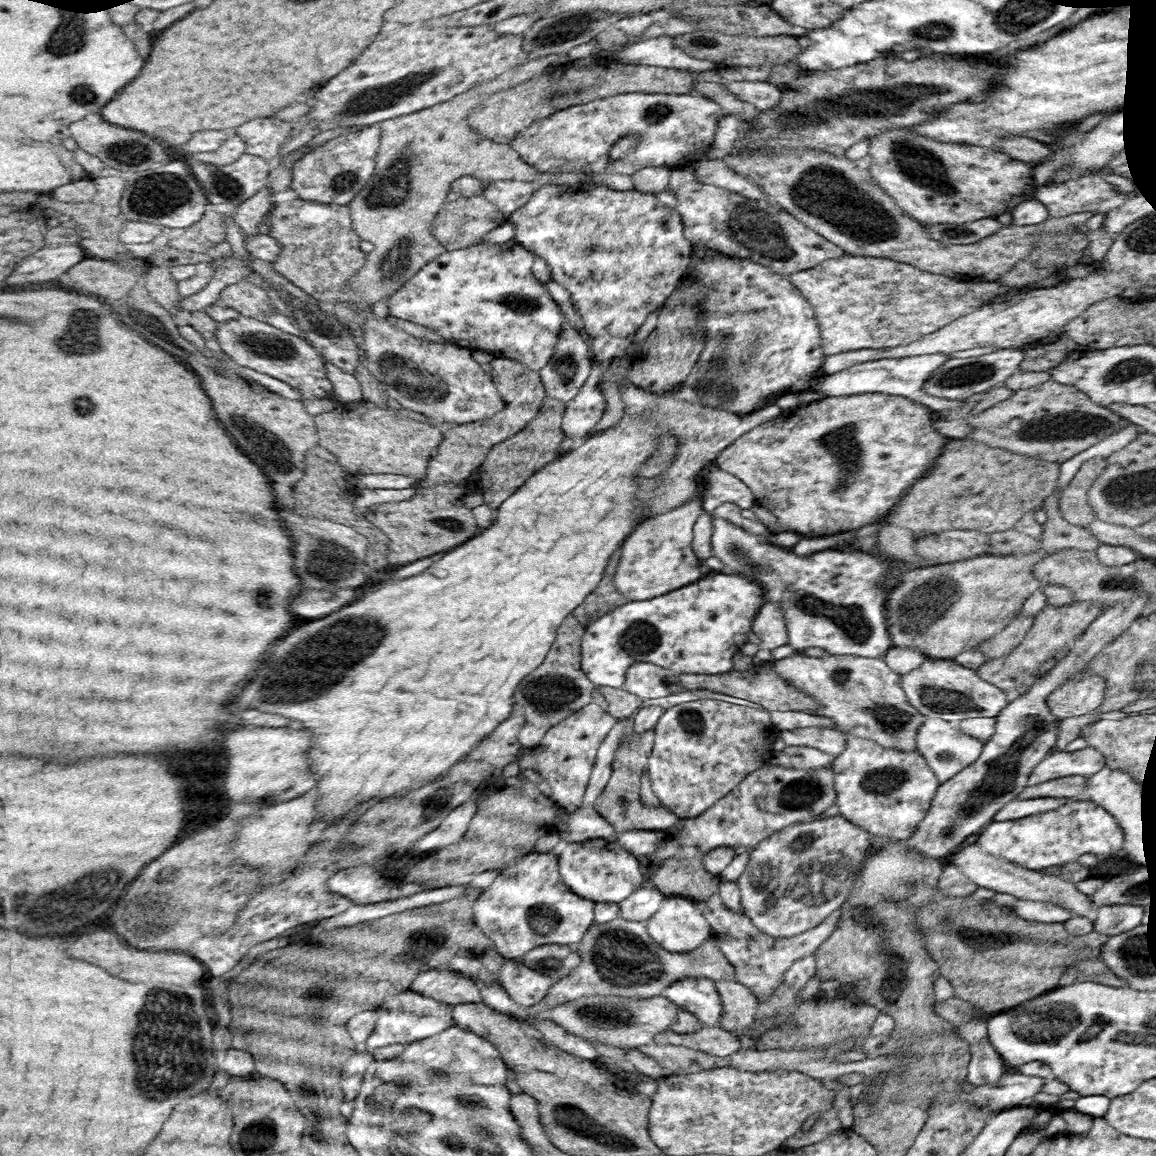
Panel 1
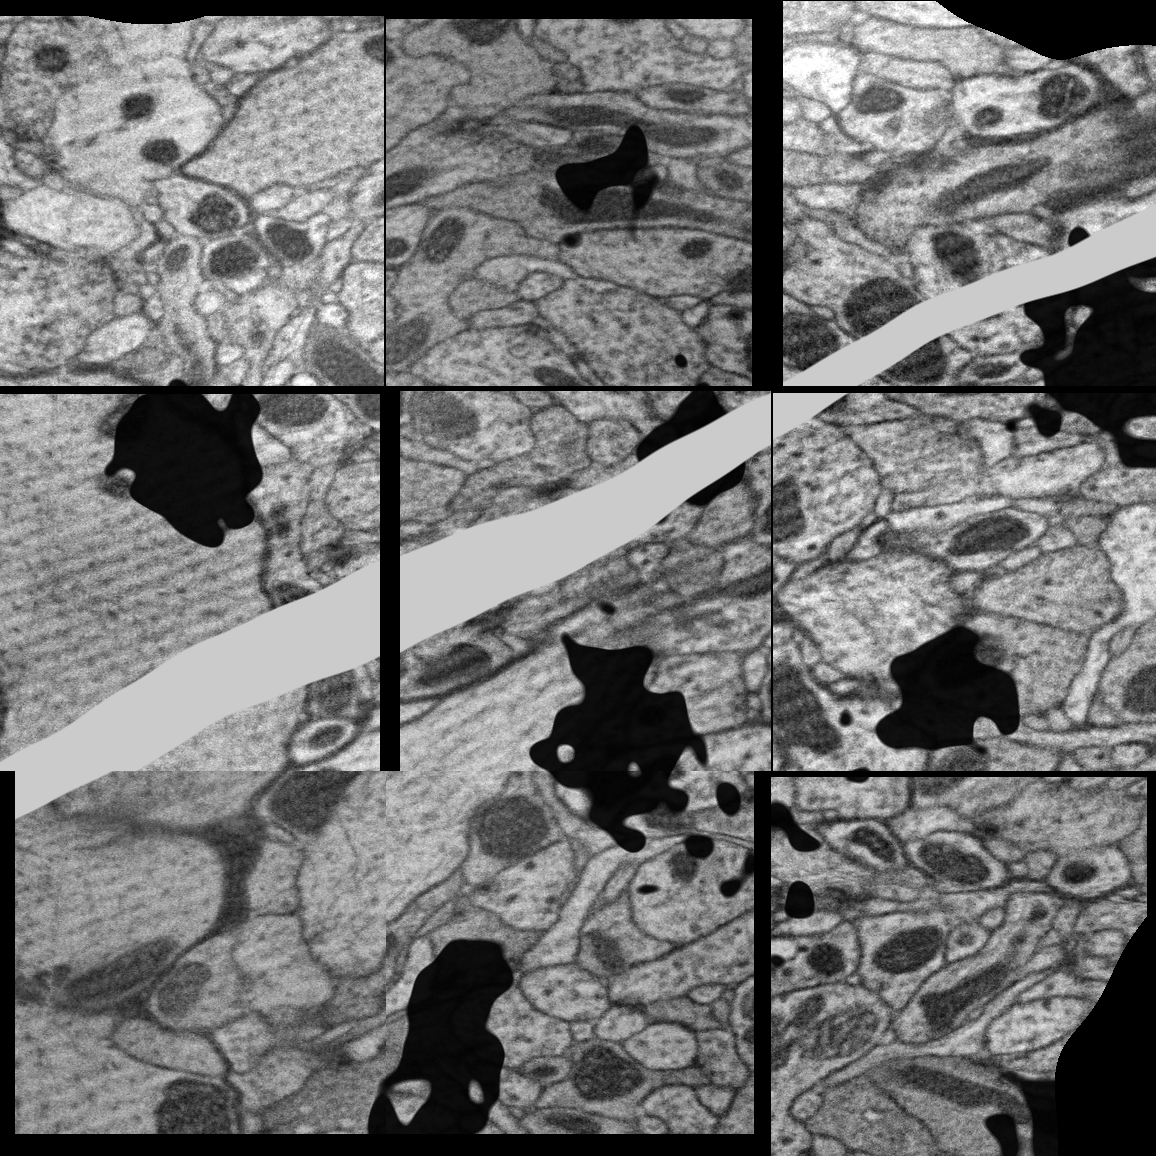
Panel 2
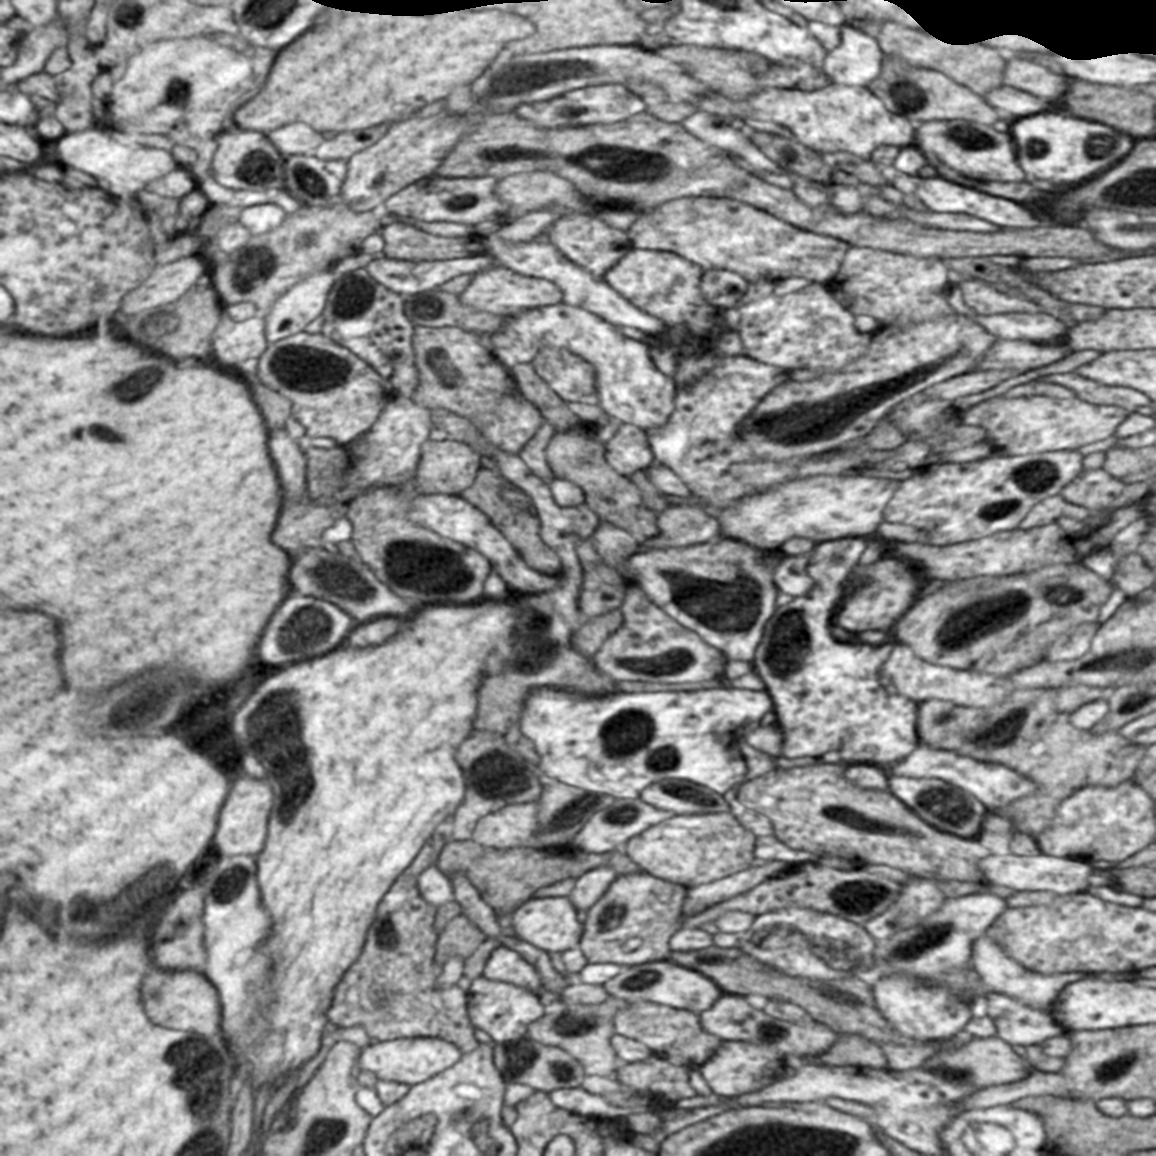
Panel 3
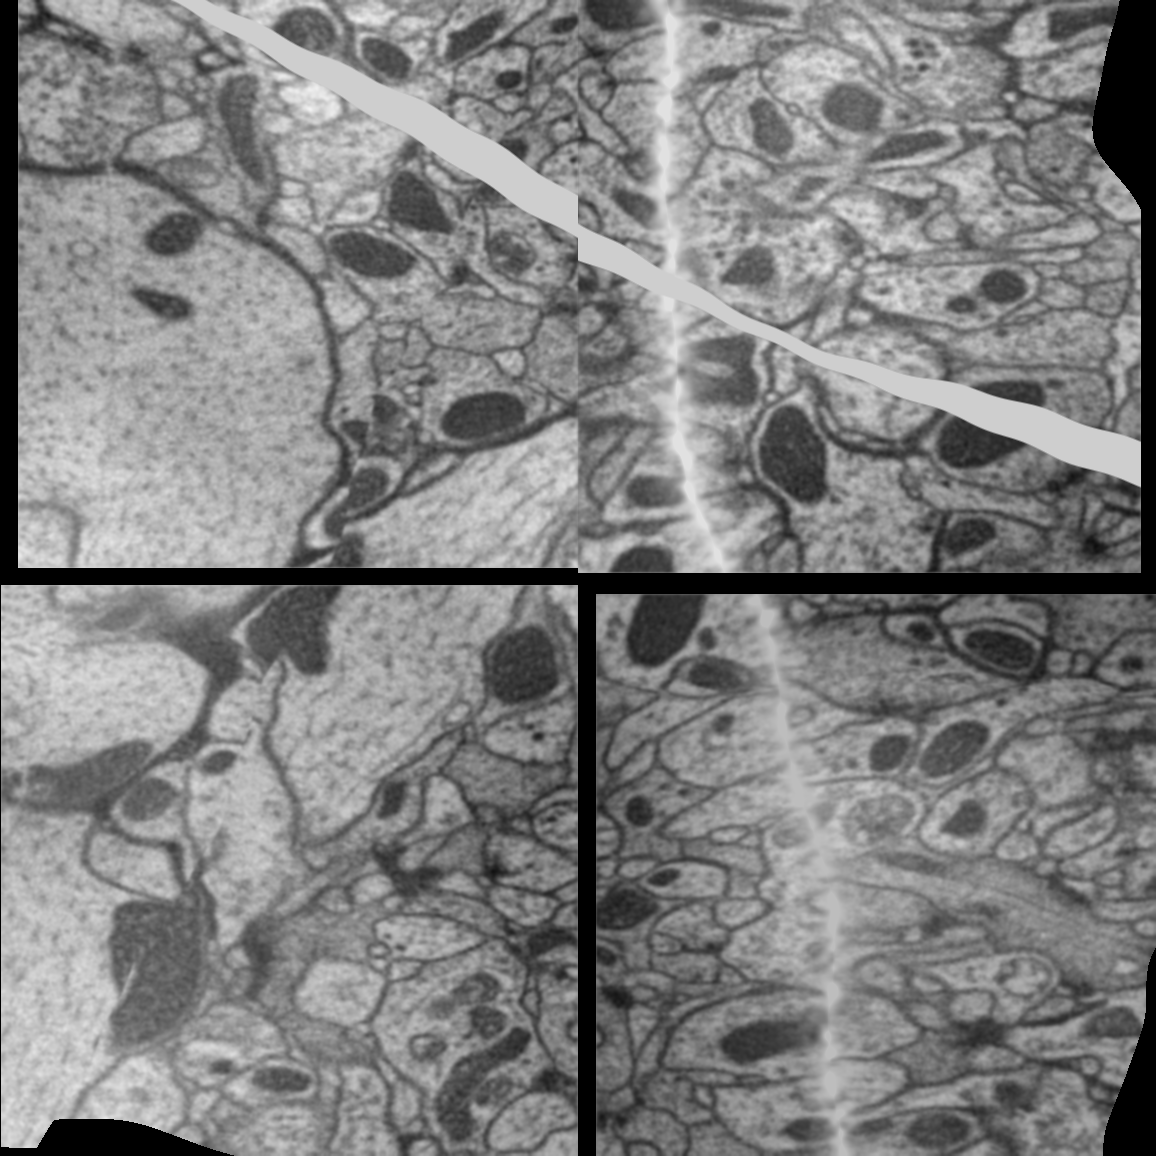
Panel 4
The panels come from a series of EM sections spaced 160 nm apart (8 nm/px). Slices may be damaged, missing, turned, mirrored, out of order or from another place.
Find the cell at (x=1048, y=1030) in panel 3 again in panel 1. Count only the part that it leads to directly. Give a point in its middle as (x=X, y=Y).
(x=1013, y=810)

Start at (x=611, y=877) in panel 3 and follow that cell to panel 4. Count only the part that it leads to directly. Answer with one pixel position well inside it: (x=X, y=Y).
(x=636, y=768)

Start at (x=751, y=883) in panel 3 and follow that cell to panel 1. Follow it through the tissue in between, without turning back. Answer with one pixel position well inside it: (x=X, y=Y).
(x=802, y=757)

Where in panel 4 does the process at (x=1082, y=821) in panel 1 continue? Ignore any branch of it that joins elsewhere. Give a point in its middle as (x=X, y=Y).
(x=1073, y=838)

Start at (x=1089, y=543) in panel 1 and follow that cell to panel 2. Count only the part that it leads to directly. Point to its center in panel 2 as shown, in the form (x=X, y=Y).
(x=992, y=782)

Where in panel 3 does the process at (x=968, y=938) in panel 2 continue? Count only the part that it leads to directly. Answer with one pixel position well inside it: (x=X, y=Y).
(x=1006, y=976)

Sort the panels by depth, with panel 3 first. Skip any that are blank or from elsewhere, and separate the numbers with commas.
3, 4, 2, 1

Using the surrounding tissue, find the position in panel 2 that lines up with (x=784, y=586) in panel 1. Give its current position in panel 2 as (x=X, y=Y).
(x=829, y=744)

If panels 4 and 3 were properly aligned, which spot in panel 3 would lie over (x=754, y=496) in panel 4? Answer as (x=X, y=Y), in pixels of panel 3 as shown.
(x=754, y=692)

